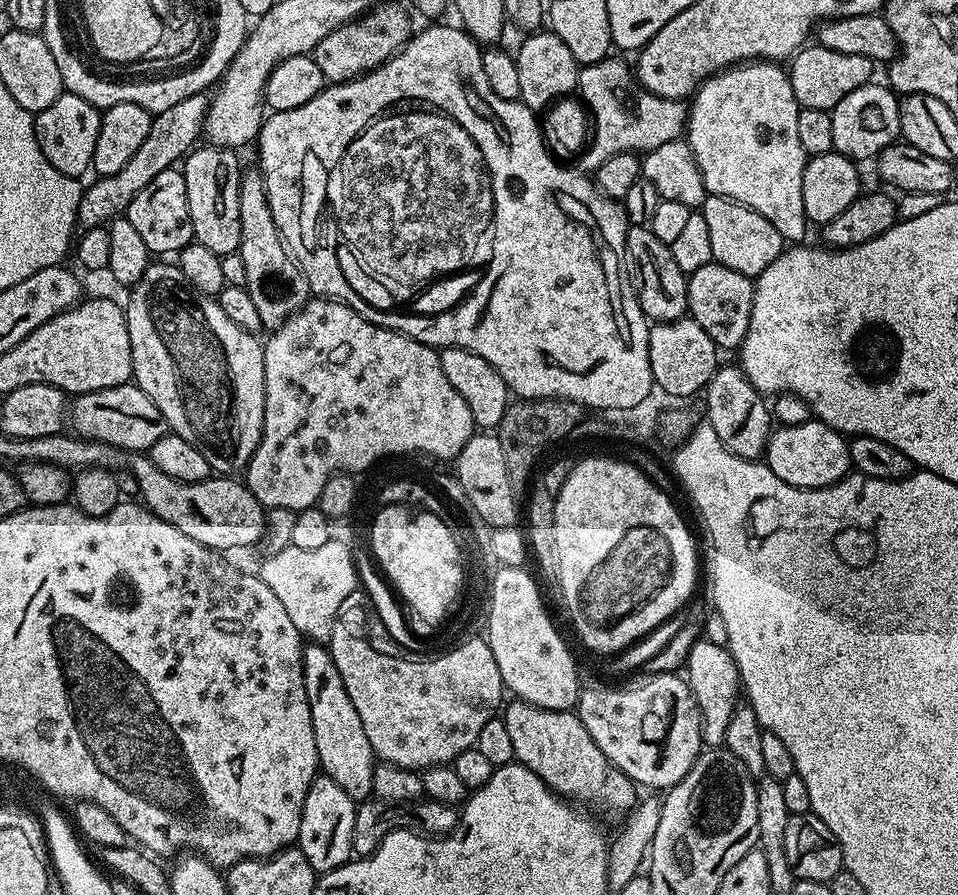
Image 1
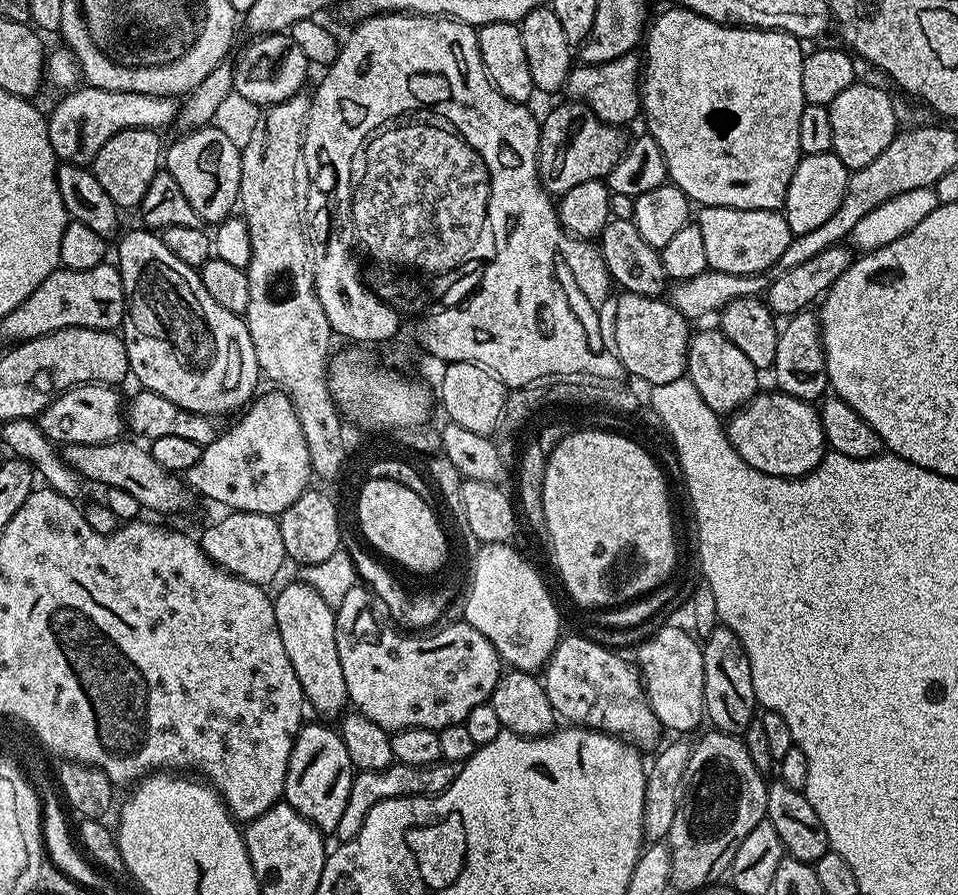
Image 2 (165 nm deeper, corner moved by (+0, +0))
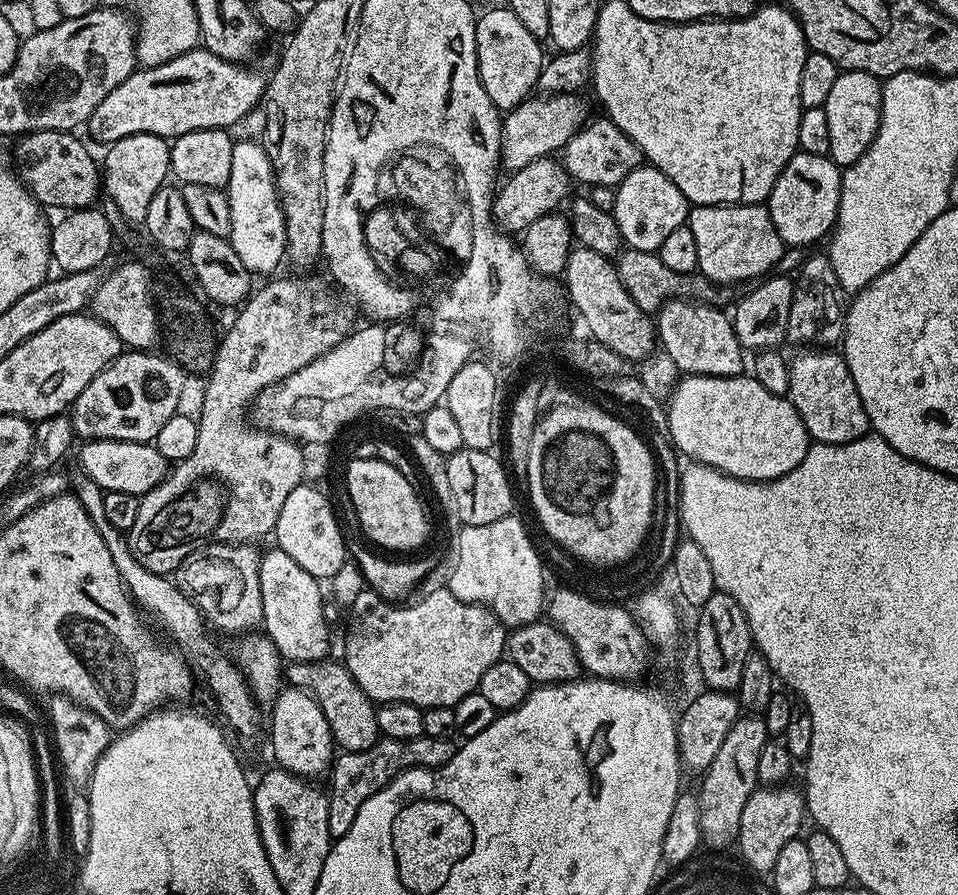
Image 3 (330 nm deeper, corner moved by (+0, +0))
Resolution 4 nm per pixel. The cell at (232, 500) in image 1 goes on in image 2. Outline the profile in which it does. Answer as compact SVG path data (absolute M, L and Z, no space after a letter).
M131 439L112 440L109 444L66 444L62 455L65 462L88 482L97 480L105 489L117 487L138 500L141 509L152 512L184 512L192 504L194 493L177 473L168 472L154 462L147 447L139 448Z

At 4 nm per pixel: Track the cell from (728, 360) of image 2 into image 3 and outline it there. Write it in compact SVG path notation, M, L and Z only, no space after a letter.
M695 298L668 299L655 313L654 320L659 347L669 356L674 358L674 366L678 366L681 374L689 376L738 376L745 371L746 350L738 342L734 334L731 315L723 307L713 303L701 303Z

